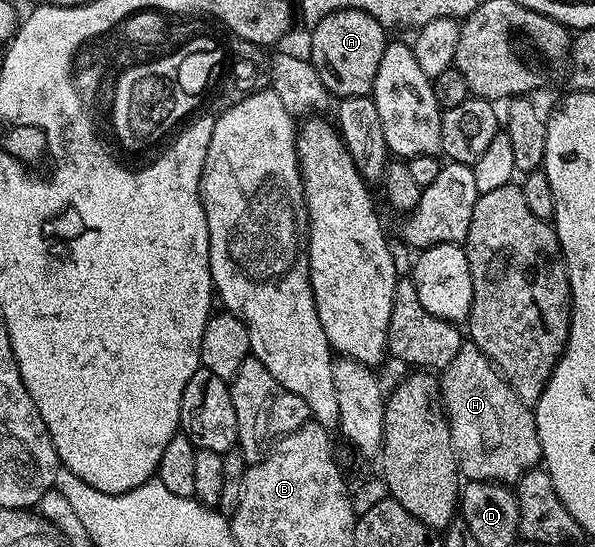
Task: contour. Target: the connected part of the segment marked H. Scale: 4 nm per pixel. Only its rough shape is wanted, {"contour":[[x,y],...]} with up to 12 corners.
{"contour":[[470,341],[440,398],[465,480],[541,462],[533,408]]}

